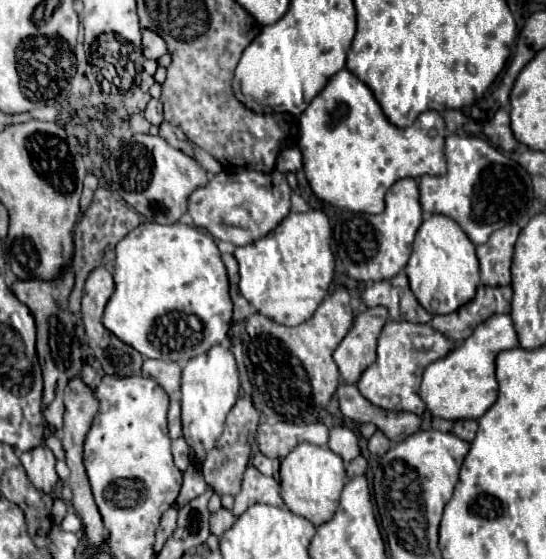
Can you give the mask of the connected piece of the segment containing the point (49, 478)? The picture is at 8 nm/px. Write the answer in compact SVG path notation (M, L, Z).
M35 447L27 453L21 453L21 463L27 471L29 481L35 485L37 491L51 495L59 477L55 473L55 457L45 447Z

